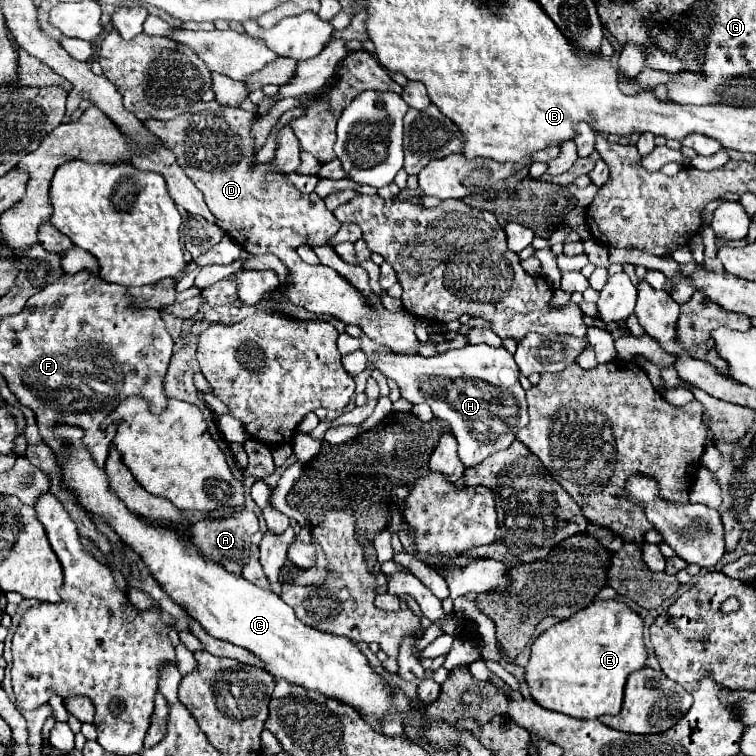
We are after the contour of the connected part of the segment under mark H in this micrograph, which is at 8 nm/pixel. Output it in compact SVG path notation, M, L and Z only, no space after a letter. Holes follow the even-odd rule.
M467 345L433 357L375 351L373 365L385 377L395 379L401 397L411 403L427 403L435 417L451 425L459 443L459 459L465 467L475 467L489 455L507 449L529 421L525 391L519 385L519 369L505 347ZM489 385L497 389L489 389Z

